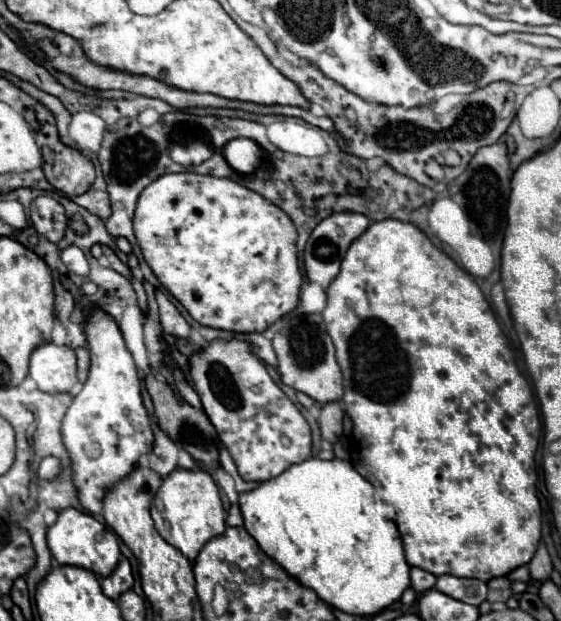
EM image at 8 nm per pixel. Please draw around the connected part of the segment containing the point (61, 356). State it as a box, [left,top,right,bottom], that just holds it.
[29,341,77,393]

